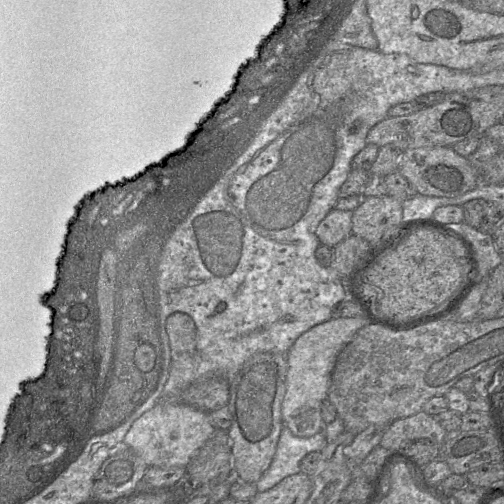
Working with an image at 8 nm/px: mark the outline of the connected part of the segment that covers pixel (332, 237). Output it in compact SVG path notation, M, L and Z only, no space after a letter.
M333 209L316 230L320 244L335 247L352 235L352 212Z

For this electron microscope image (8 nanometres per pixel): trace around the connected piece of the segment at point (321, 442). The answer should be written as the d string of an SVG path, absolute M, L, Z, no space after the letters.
M338 414L333 422L325 425L324 432L308 438L297 437L284 426L271 465L255 483L258 492L267 491L284 478L300 473L301 461L307 454L322 451L344 431L344 422Z

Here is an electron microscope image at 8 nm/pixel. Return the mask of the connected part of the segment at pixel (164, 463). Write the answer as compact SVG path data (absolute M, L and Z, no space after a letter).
M160 402L133 423L125 443L148 467L187 467L215 430L208 413L184 404Z

